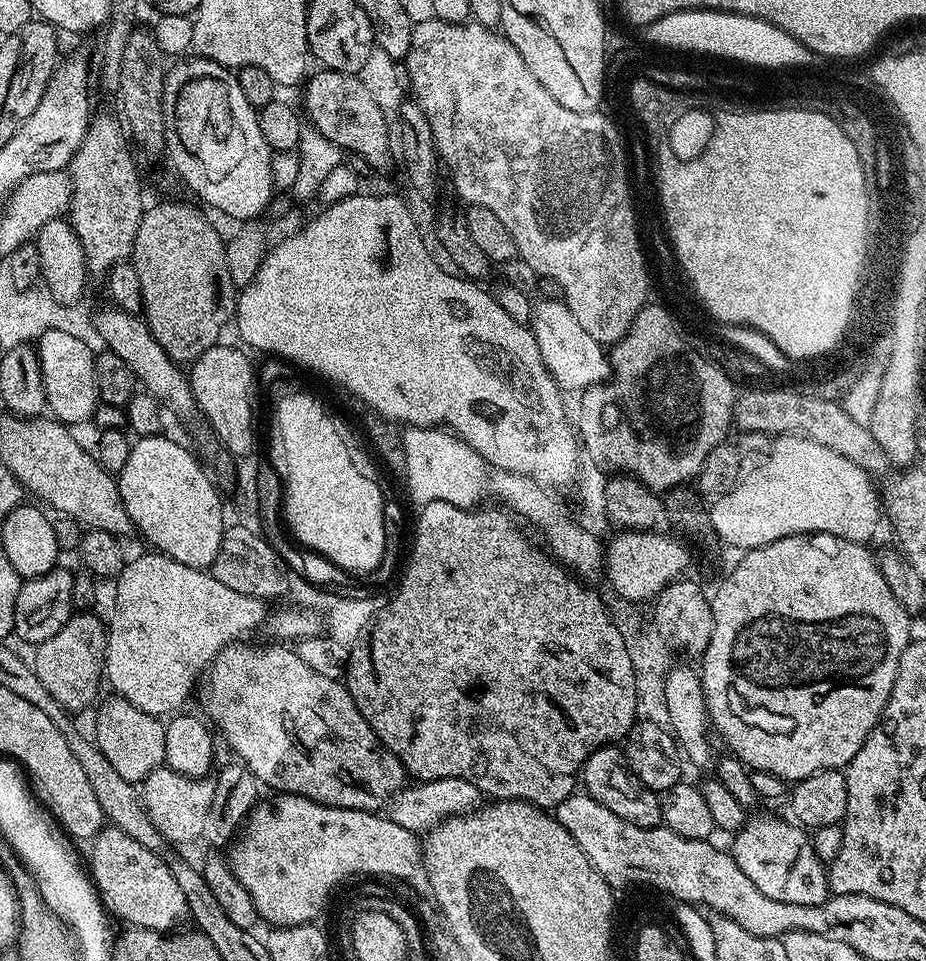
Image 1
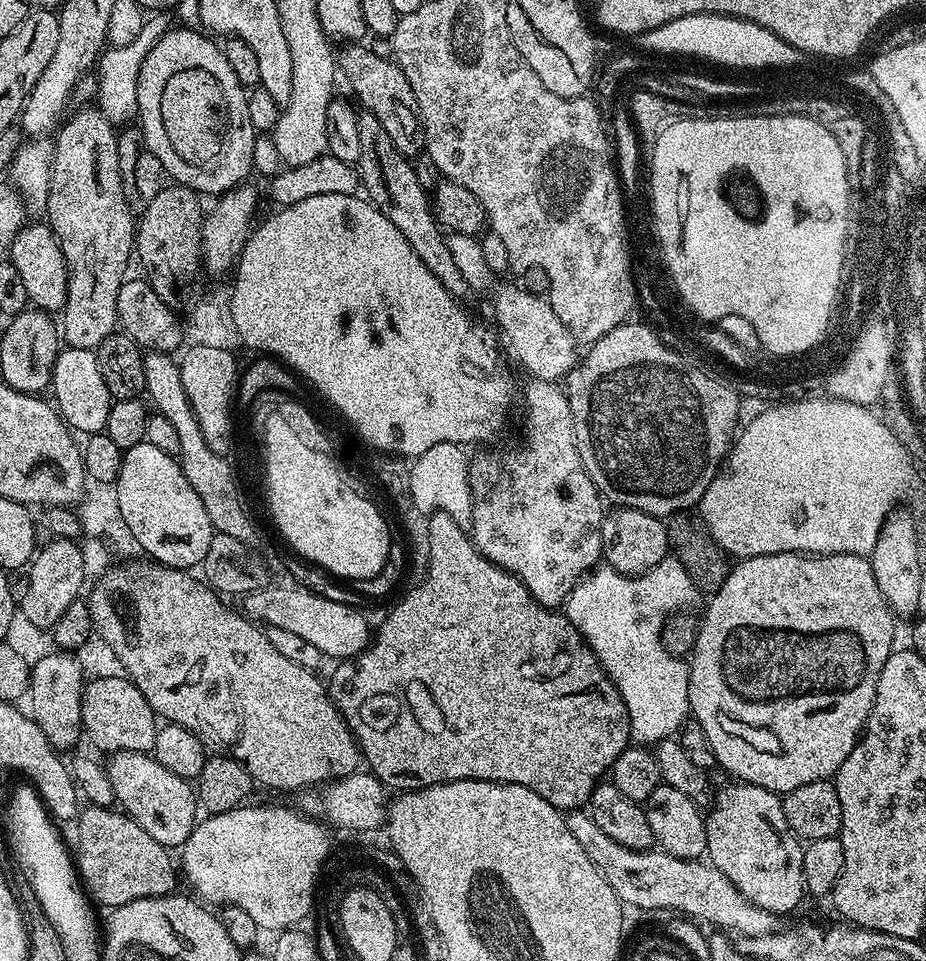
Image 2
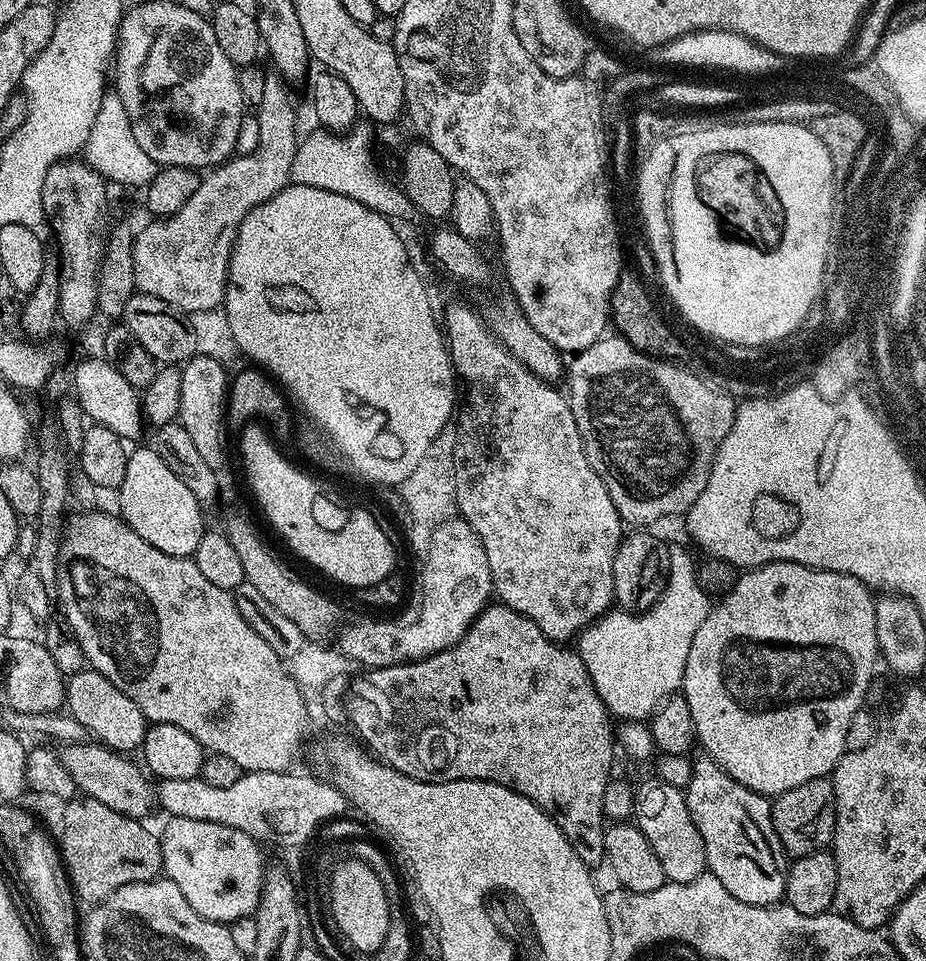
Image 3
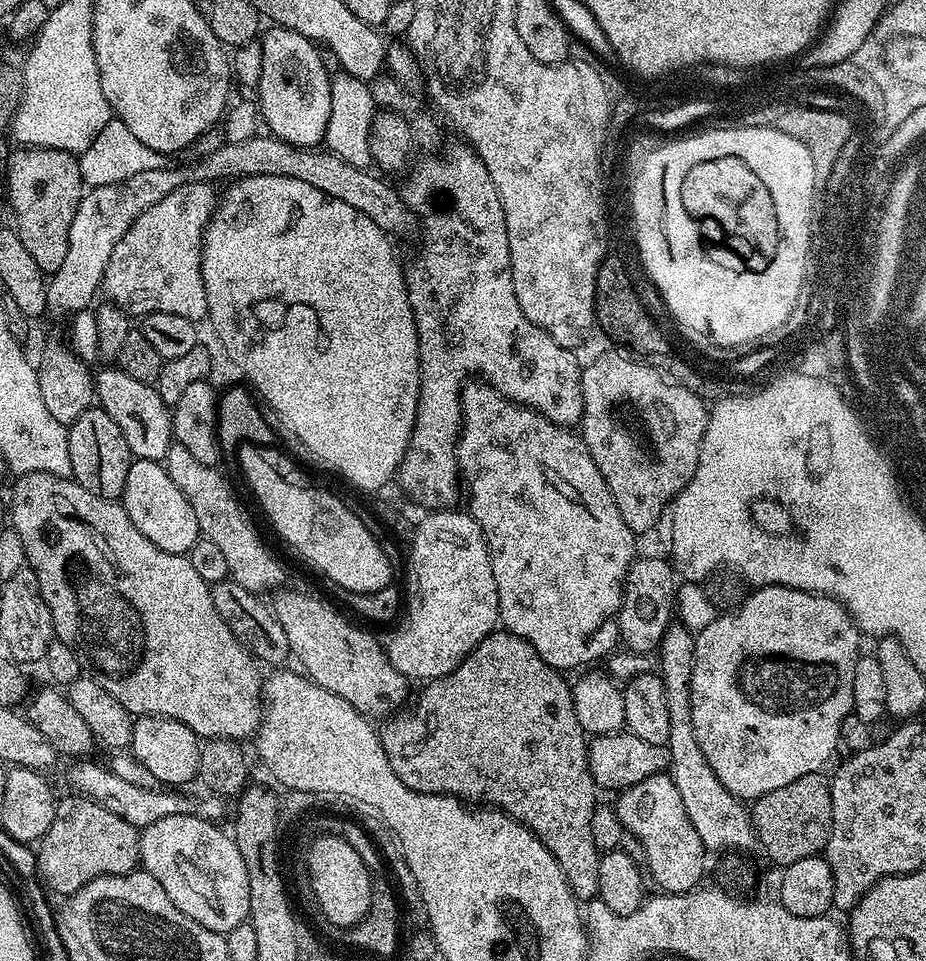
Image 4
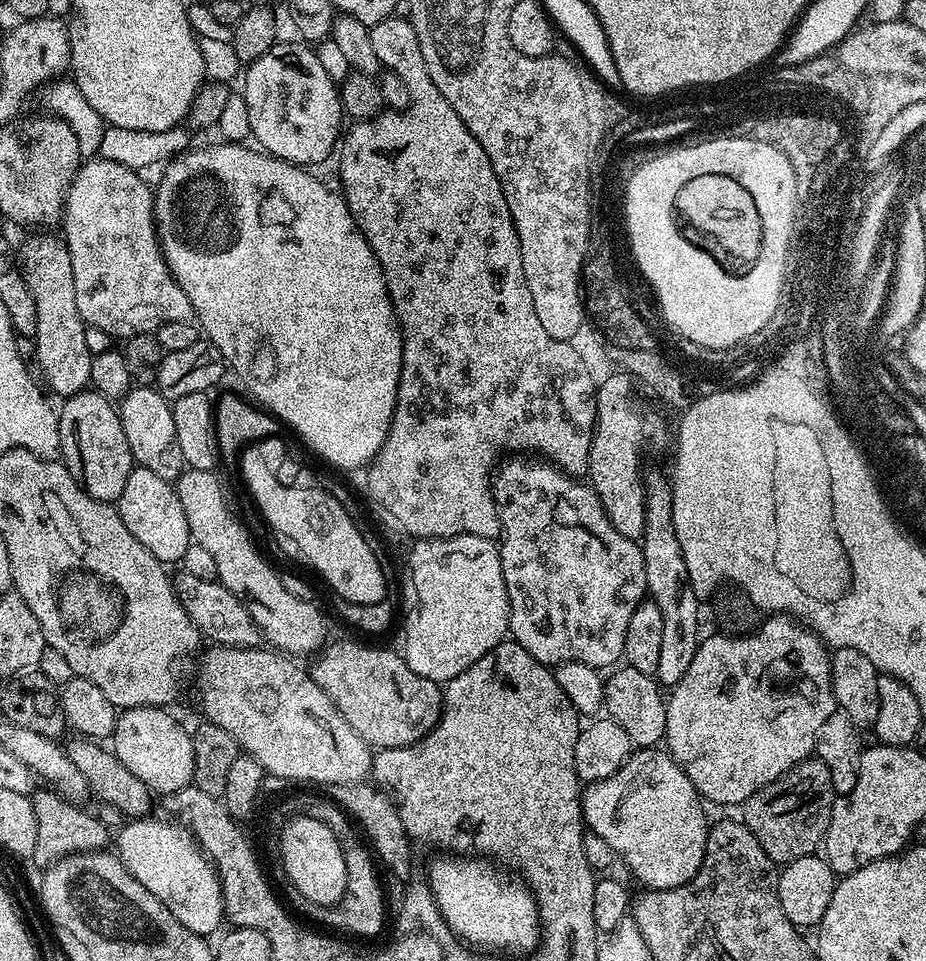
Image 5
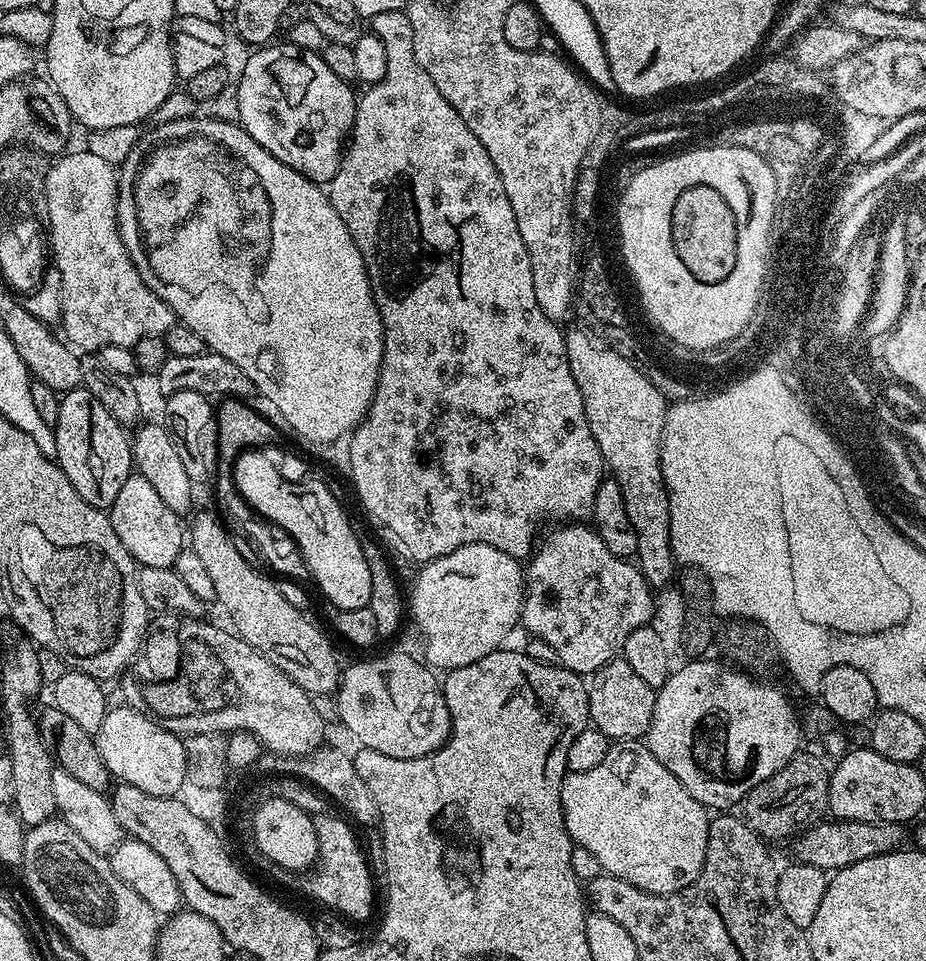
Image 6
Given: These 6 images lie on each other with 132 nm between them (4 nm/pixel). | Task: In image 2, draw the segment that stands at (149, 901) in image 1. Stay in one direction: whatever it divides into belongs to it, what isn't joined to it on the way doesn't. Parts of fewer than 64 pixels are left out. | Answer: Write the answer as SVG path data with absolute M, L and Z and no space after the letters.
M88 806L85 809L74 821L74 859L83 887L99 907L101 904L104 910L111 910L138 898L166 896L177 891L178 868L167 847L156 842L138 822L115 807Z

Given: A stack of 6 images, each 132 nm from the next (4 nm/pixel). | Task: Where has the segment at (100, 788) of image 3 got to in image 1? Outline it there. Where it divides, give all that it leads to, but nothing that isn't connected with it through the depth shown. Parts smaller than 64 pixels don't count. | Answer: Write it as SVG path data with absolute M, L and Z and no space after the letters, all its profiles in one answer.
M167 766L154 770L142 782L141 799L155 829L174 846L198 839L209 827L216 780L213 775L195 777L178 774Z

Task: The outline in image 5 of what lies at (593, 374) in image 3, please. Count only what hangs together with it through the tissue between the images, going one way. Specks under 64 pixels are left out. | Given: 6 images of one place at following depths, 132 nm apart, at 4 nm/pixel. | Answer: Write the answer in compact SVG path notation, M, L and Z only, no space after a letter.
M624 370L615 372L603 377L596 389L596 425L592 431L586 480L598 494L602 510L606 510L606 518L610 518L614 530L625 538L639 541L646 524L646 489L640 459L644 452L656 452L667 440L669 443L670 428L656 414L645 412L641 403L633 403L632 376Z

